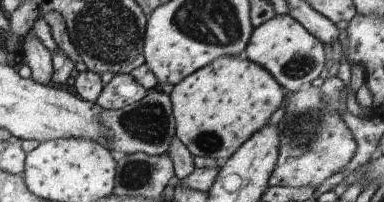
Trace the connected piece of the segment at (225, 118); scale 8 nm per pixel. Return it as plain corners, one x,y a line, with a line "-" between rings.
245,55
218,57
177,83
169,94
177,139
195,156
212,157
223,166
232,154
283,105
286,91

